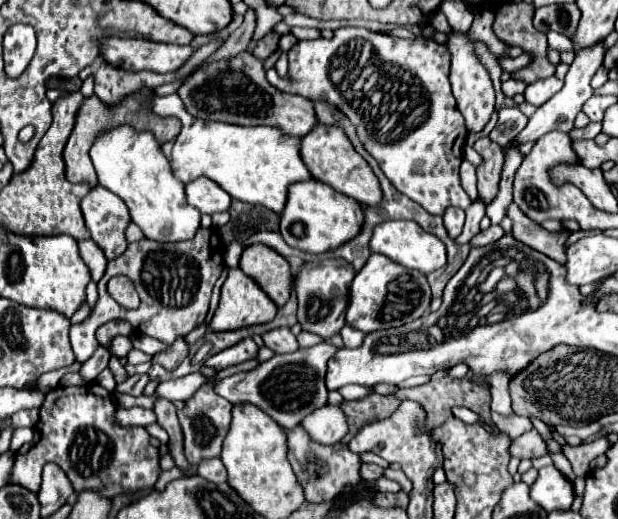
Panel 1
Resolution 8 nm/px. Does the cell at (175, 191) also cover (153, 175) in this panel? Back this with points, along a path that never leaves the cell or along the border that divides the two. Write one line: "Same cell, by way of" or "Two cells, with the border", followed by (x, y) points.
Same cell, by way of (154, 192)

